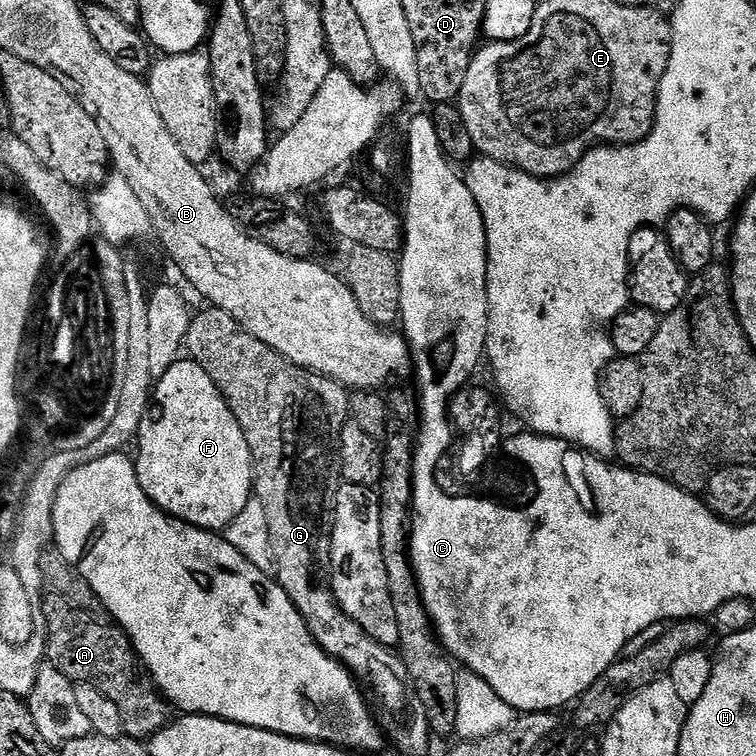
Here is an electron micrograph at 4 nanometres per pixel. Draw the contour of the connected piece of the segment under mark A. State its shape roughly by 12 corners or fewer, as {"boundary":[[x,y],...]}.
{"boundary":[[49,595],[47,663],[147,742],[170,705],[123,628]]}

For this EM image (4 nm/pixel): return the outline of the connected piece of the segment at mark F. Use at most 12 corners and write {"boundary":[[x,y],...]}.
{"boundary":[[191,358],[155,381],[134,463],[150,502],[223,533],[252,455]]}

